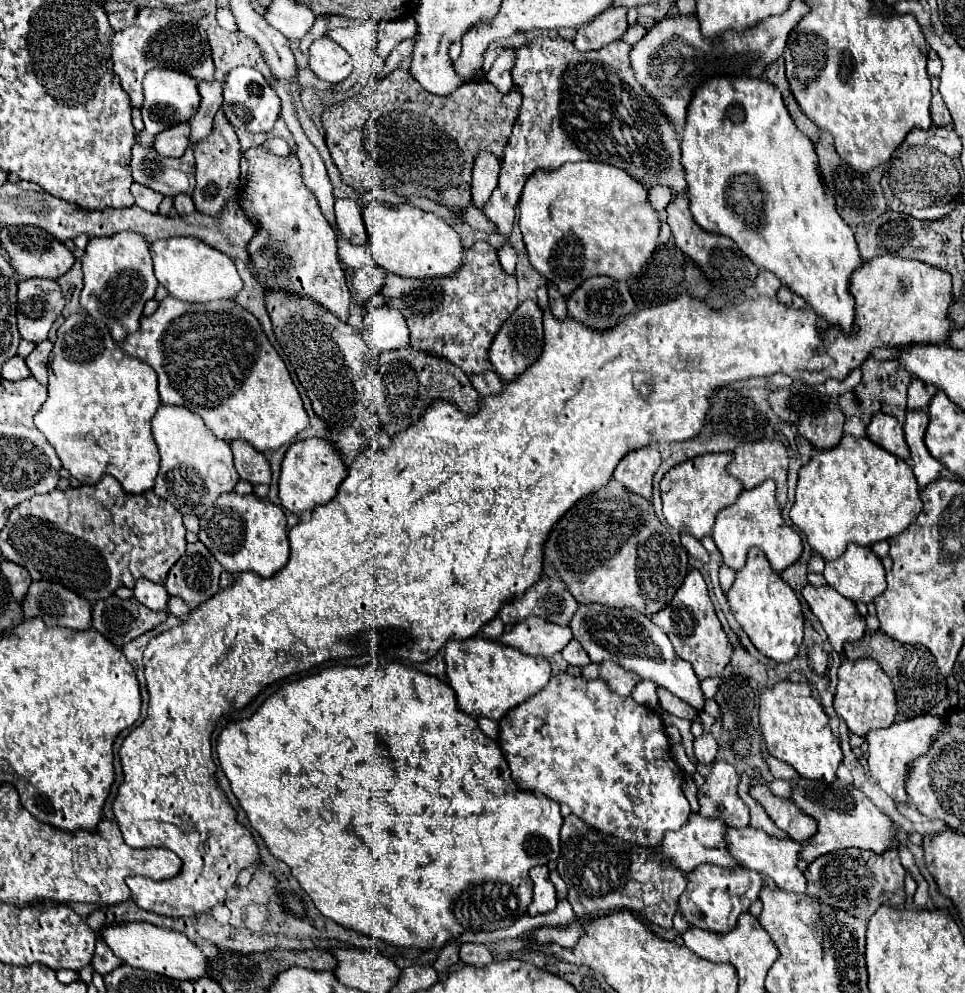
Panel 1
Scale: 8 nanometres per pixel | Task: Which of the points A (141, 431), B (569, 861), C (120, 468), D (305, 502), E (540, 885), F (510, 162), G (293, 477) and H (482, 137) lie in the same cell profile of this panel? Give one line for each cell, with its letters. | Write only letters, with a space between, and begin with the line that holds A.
A C
B
D G
E
F
H

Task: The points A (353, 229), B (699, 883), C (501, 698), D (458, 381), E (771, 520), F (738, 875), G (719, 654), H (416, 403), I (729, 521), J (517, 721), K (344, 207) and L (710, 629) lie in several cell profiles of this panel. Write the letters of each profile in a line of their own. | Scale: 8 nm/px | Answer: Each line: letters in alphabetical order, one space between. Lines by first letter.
A K
B F
C
D H
E I
G L
J

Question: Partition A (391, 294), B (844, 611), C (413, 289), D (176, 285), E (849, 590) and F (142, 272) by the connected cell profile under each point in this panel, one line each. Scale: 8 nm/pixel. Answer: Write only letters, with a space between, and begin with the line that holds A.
A C
B
D
E
F

